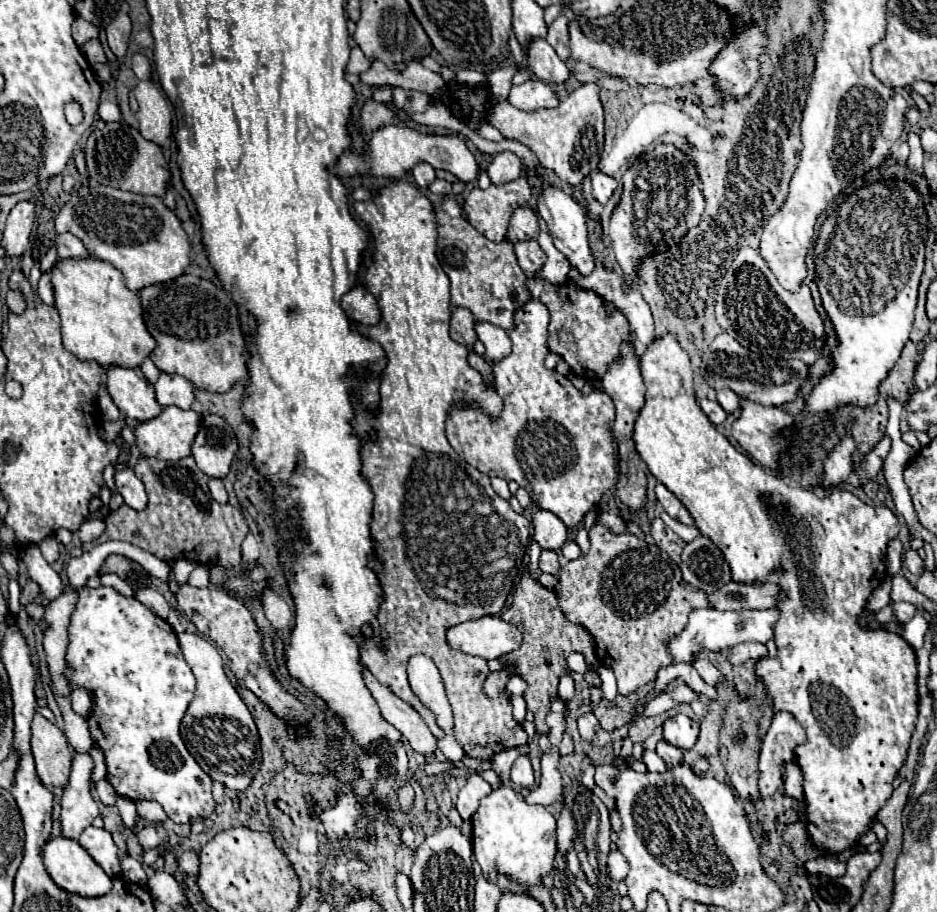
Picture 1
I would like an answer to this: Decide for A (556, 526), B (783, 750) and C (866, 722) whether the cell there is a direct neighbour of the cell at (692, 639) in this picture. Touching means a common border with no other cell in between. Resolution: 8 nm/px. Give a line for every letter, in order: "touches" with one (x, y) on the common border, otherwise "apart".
A: apart
B: apart
C: touches (777, 621)

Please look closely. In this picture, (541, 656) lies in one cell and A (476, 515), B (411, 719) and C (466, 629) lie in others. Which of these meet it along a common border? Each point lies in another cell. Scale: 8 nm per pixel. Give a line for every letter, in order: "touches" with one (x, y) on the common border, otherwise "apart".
A: touches (484, 690)
B: apart
C: touches (518, 628)

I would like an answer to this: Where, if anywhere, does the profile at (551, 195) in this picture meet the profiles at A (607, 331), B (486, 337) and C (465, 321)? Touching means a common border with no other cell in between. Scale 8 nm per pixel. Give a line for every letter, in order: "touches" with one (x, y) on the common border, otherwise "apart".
A: touches (577, 270)
B: apart
C: apart

